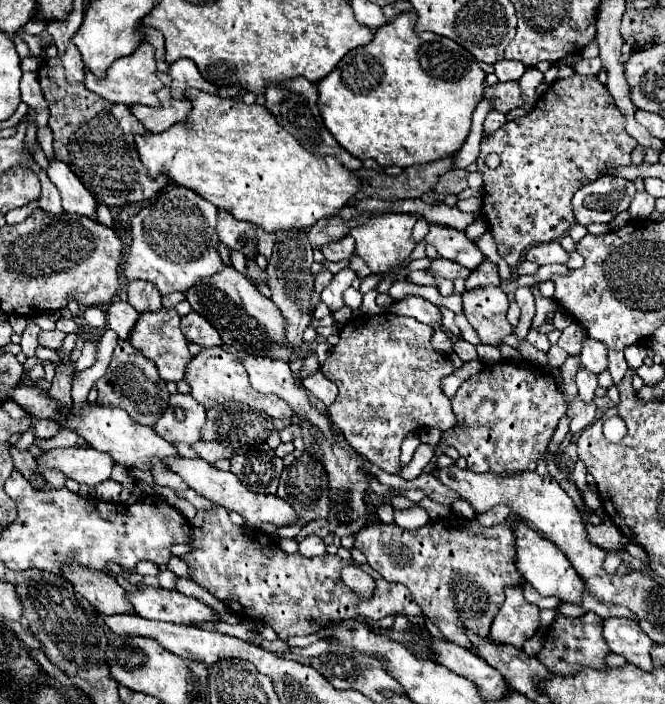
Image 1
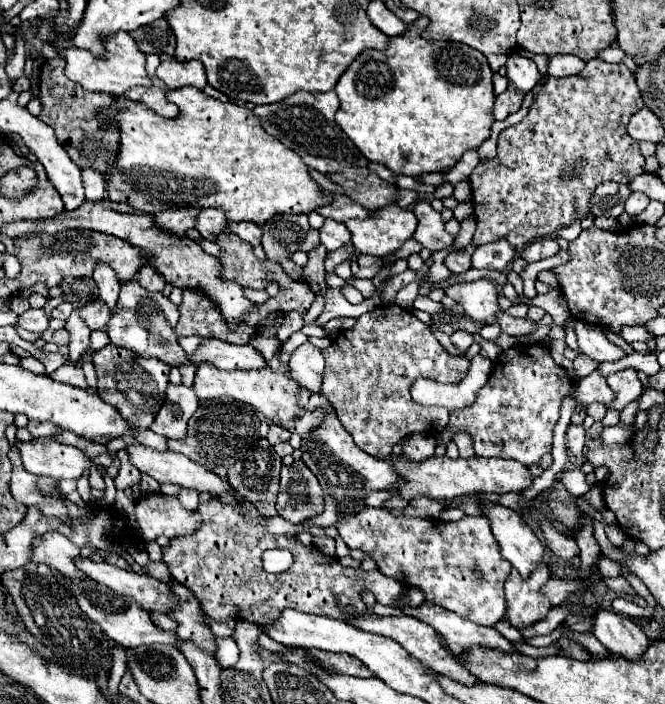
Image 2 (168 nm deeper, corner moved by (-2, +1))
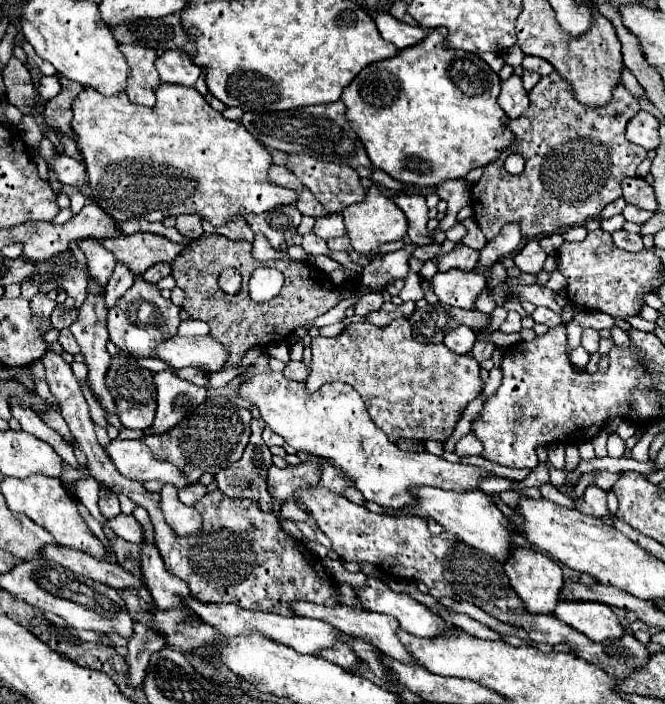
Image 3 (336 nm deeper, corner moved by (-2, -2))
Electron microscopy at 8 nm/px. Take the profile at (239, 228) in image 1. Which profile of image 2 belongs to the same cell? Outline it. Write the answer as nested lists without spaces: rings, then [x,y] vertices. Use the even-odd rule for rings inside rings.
[[[206,208],[198,216],[198,232],[206,240],[216,240],[228,228],[228,218],[218,208]]]

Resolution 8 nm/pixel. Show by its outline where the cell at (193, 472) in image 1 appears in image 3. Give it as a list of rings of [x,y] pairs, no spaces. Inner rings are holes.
[[[112,439],[106,445],[106,455],[110,461],[116,465],[116,469],[136,481],[150,481],[158,479],[162,483],[172,483],[176,487],[188,487],[186,477],[174,469],[168,461],[158,461],[152,457],[150,449],[142,441],[122,441],[122,439]]]

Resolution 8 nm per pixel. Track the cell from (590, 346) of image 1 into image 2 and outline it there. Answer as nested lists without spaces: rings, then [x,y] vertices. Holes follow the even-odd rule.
[[[578,320],[574,330],[576,330],[576,336],[578,336],[580,352],[590,356],[596,362],[616,362],[616,360],[626,356],[624,350],[614,346],[598,326]]]

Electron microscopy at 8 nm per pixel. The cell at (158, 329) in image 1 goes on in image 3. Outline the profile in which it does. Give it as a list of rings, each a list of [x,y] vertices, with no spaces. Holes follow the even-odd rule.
[[[136,275],[134,285],[116,301],[116,305],[108,311],[108,331],[110,341],[120,347],[124,353],[154,357],[154,349],[166,337],[176,335],[180,325],[180,307],[176,307],[170,299],[160,295],[160,289],[154,283],[144,281],[142,275]]]

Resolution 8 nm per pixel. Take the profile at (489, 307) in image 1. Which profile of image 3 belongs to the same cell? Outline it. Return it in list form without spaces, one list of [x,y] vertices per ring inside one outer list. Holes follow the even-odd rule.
[[[450,269],[446,273],[436,273],[430,279],[430,287],[436,293],[438,301],[452,307],[462,309],[474,309],[476,297],[486,287],[486,277],[482,271],[462,271],[462,269]]]

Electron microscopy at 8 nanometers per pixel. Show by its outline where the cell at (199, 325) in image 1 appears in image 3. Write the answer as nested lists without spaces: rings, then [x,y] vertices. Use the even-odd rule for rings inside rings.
[[[204,233],[202,237],[194,239],[172,263],[172,275],[176,279],[176,285],[186,293],[182,309],[186,309],[192,319],[200,319],[210,325],[210,337],[228,349],[230,359],[236,363],[236,367],[240,365],[248,349],[266,347],[270,343],[282,343],[306,321],[324,315],[342,299],[350,299],[360,287],[360,279],[356,279],[356,285],[350,279],[342,285],[334,285],[326,273],[316,271],[316,267],[306,261],[270,261],[270,267],[278,269],[284,275],[286,285],[270,301],[252,301],[248,295],[248,279],[256,267],[262,267],[262,261],[256,261],[250,249],[252,245],[248,241],[232,241],[224,235]],[[226,267],[236,267],[242,273],[242,289],[234,297],[226,295],[218,287],[218,275]]]

